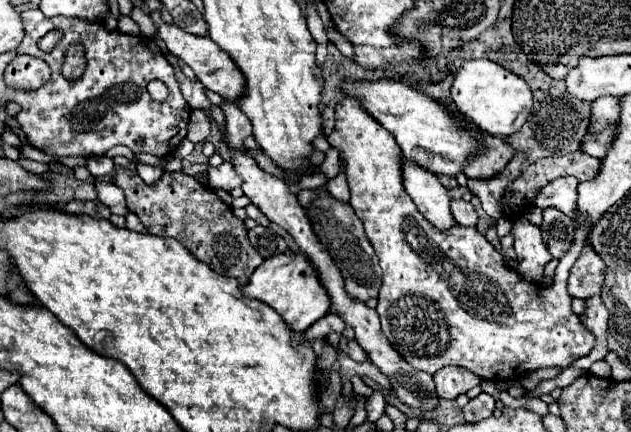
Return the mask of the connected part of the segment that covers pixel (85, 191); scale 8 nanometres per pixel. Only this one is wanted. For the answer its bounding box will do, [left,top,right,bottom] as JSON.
[76,182,96,200]

